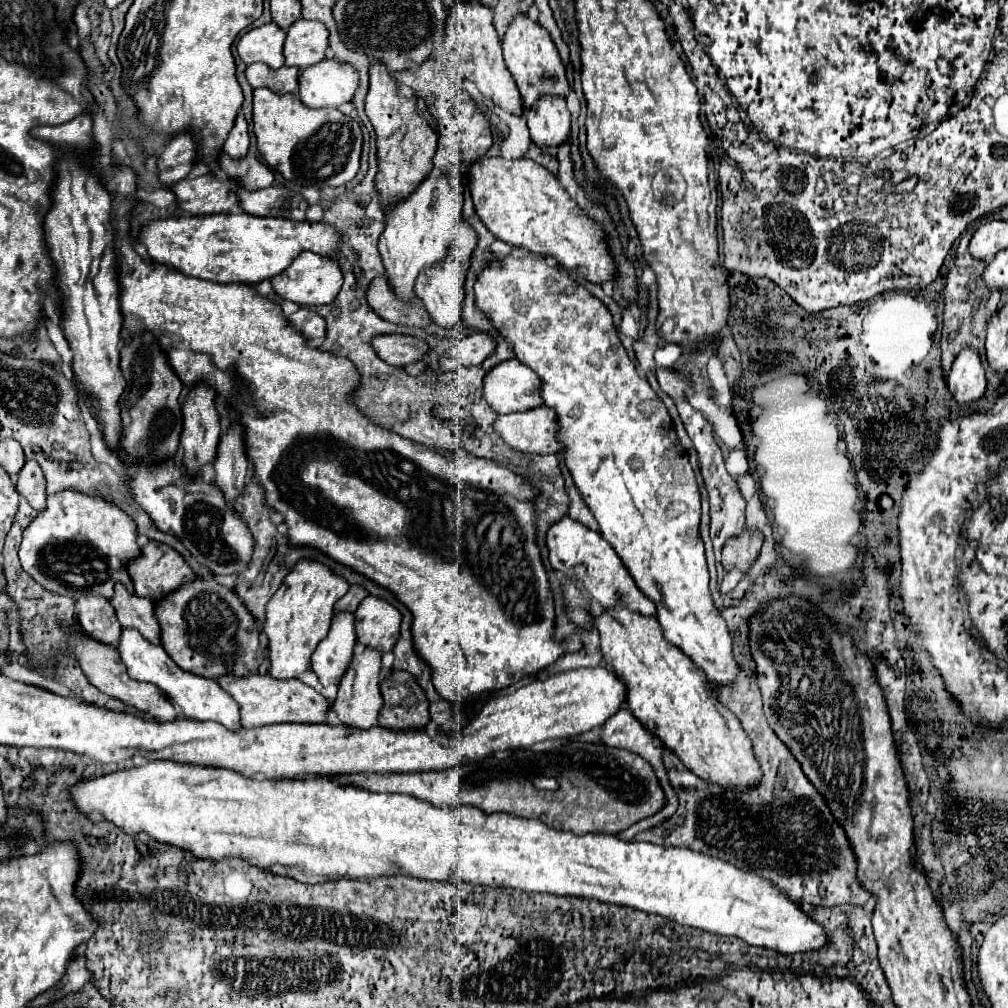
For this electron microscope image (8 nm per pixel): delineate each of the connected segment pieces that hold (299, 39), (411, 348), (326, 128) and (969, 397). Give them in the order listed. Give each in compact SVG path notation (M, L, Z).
M300 18L286 30L284 56L288 66L304 70L312 64L318 64L324 60L326 48L328 48L328 30L322 22Z
M396 334L376 338L372 346L380 360L384 360L390 366L398 366L398 368L418 362L430 352L424 340L418 340L414 336L396 336Z
M268 88L254 90L254 134L258 150L268 166L284 176L286 182L300 186L342 186L360 170L362 130L358 122L336 108L308 108L296 94L278 96Z
M964 348L956 356L956 360L952 364L952 372L948 376L948 388L960 404L978 400L984 394L986 370L984 370L980 354L976 350Z

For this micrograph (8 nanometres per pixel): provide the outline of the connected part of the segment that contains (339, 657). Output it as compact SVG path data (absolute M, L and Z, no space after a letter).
M336 614L328 636L312 654L312 672L324 688L330 684L340 684L340 678L352 662L354 644L356 634L352 630L352 614Z

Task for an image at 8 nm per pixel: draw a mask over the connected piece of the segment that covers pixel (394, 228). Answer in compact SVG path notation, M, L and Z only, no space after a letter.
M440 174L438 178L426 176L412 194L386 210L386 228L380 234L378 248L386 274L390 276L390 284L400 298L414 296L414 280L420 270L440 262L446 256L450 240L454 240L456 224L462 220L464 186L462 182L450 184L452 180L454 176L450 174Z

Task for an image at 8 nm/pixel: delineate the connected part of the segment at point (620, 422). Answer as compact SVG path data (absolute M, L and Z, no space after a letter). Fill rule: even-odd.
M516 248L512 250L512 254L500 256L500 264L492 264L492 266L484 268L482 274L478 276L478 282L476 282L474 290L476 290L476 302L478 302L480 310L492 320L492 324L500 330L500 334L512 344L516 358L522 364L526 364L528 368L532 368L536 374L540 374L540 380L542 380L542 392L540 394L544 398L544 404L548 408L556 410L556 414L558 414L558 422L560 422L558 440L566 446L564 462L566 462L566 466L568 466L568 470L570 470L570 474L574 478L574 484L580 490L580 494L582 494L584 502L588 504L588 508L592 510L592 514L596 516L596 520L600 524L600 534L620 554L620 558L628 566L628 572L632 574L636 586L656 604L658 622L660 622L660 626L664 630L664 638L668 638L668 642L678 646L700 670L704 670L706 680L712 686L712 690L716 690L720 686L734 684L734 680L736 680L736 676L740 672L740 664L736 662L734 652L732 652L732 638L730 638L728 626L726 626L724 618L720 616L718 608L714 606L714 600L712 600L710 588L708 588L710 576L708 576L708 566L706 566L706 556L704 556L704 542L702 542L700 532L698 532L698 524L700 524L700 490L698 490L698 484L696 484L696 476L694 476L694 470L692 470L692 466L688 462L686 452L682 450L682 446L678 442L676 432L674 432L674 440L672 440L672 420L670 420L670 416L666 412L664 402L656 396L656 392L650 388L646 378L638 374L634 362L626 356L626 350L620 344L618 332L616 332L616 328L612 324L610 312L606 310L606 306L598 298L590 296L586 292L586 288L582 288L576 282L572 282L556 266L556 262L552 262L552 258L532 258L532 254L528 254L526 250L516 250Z

